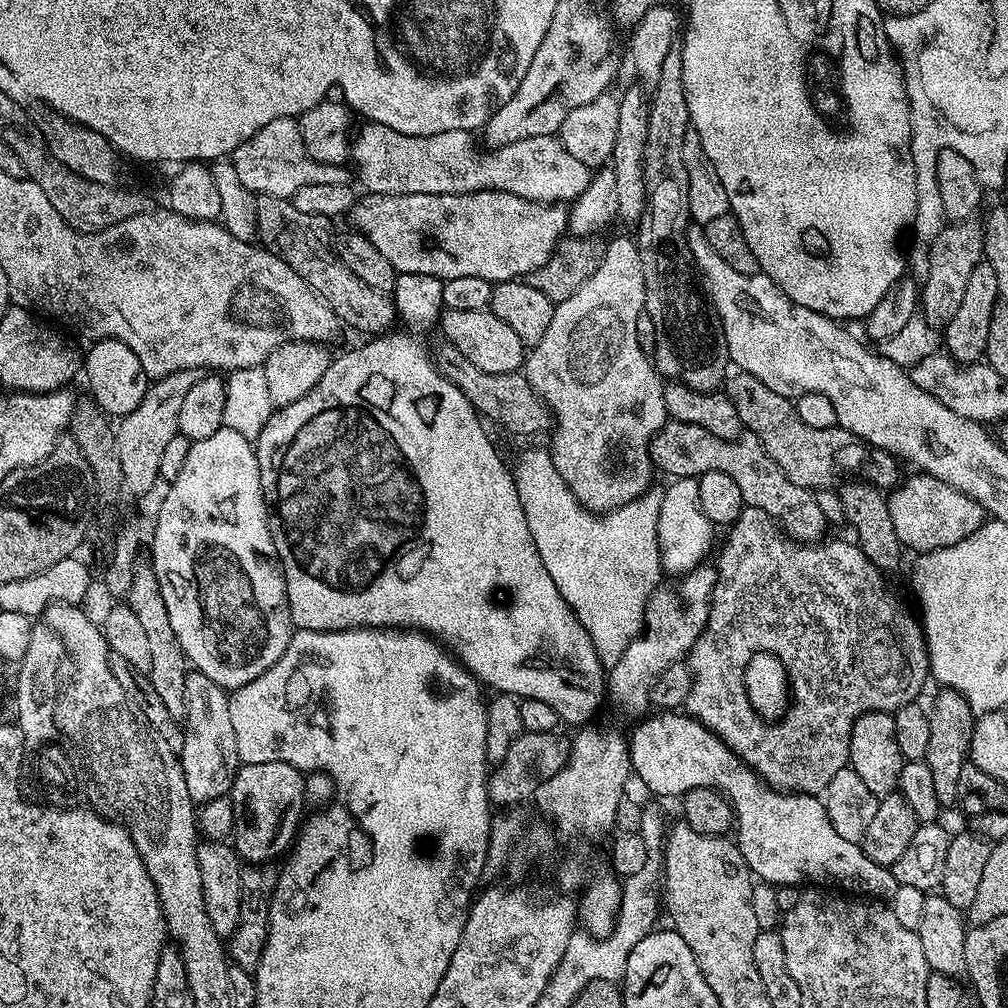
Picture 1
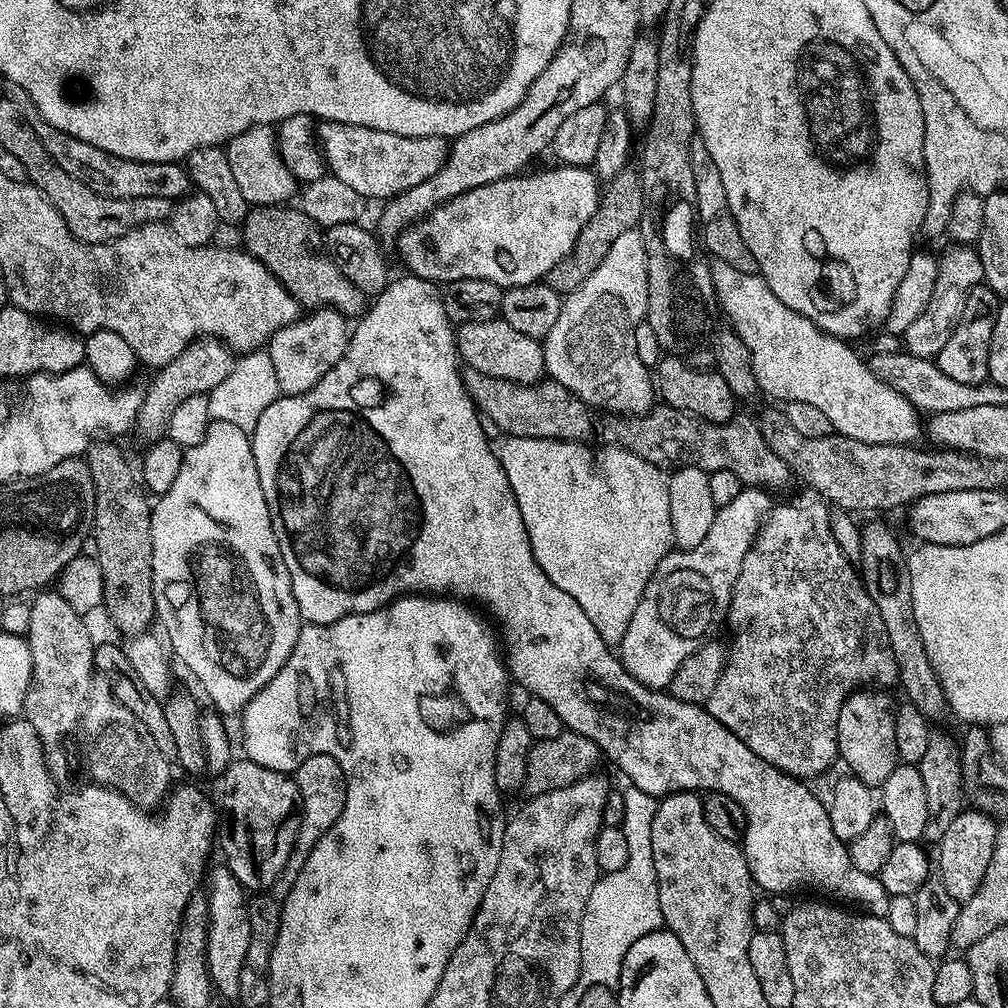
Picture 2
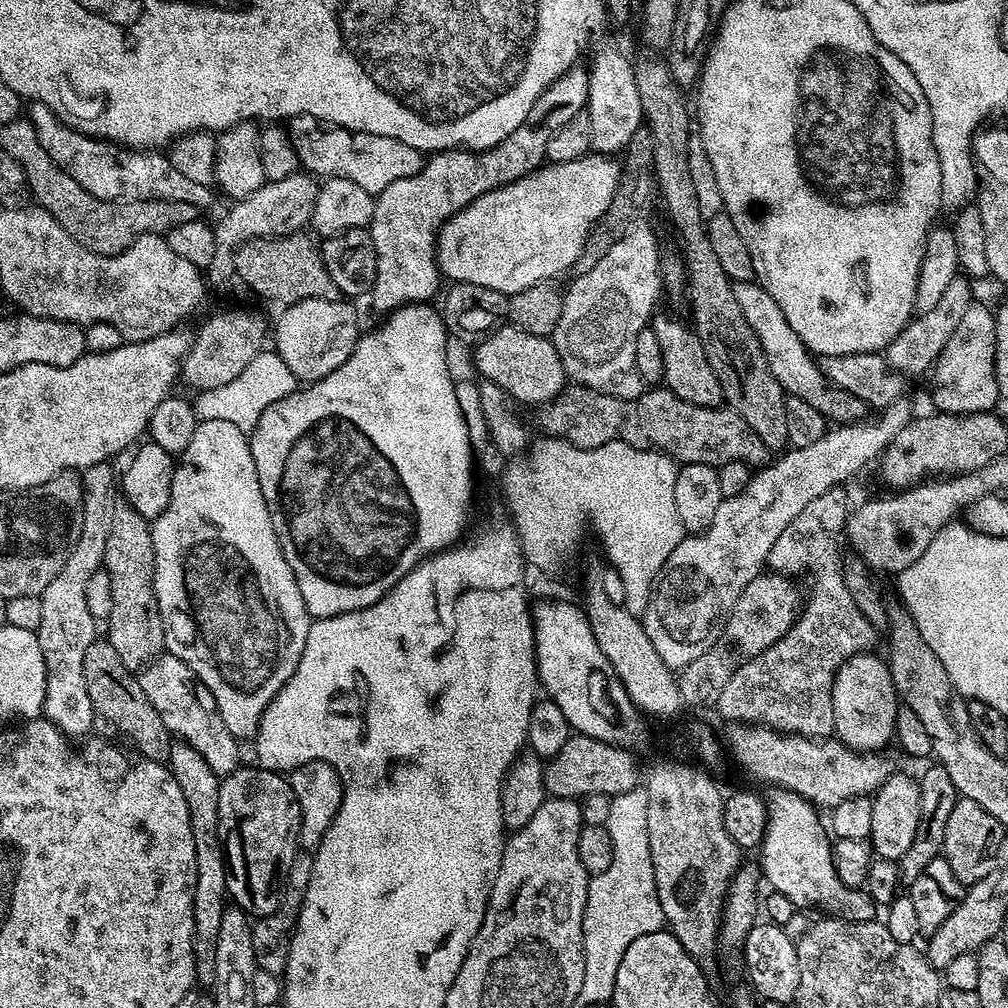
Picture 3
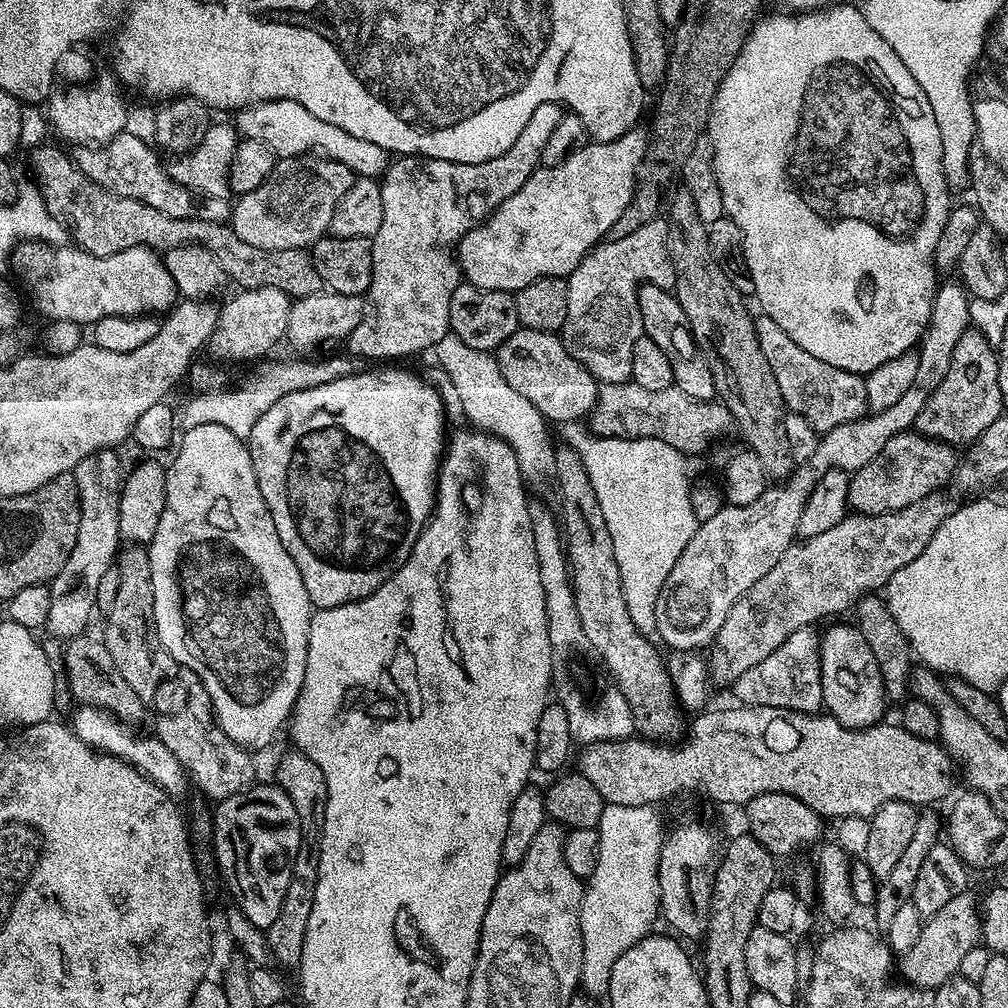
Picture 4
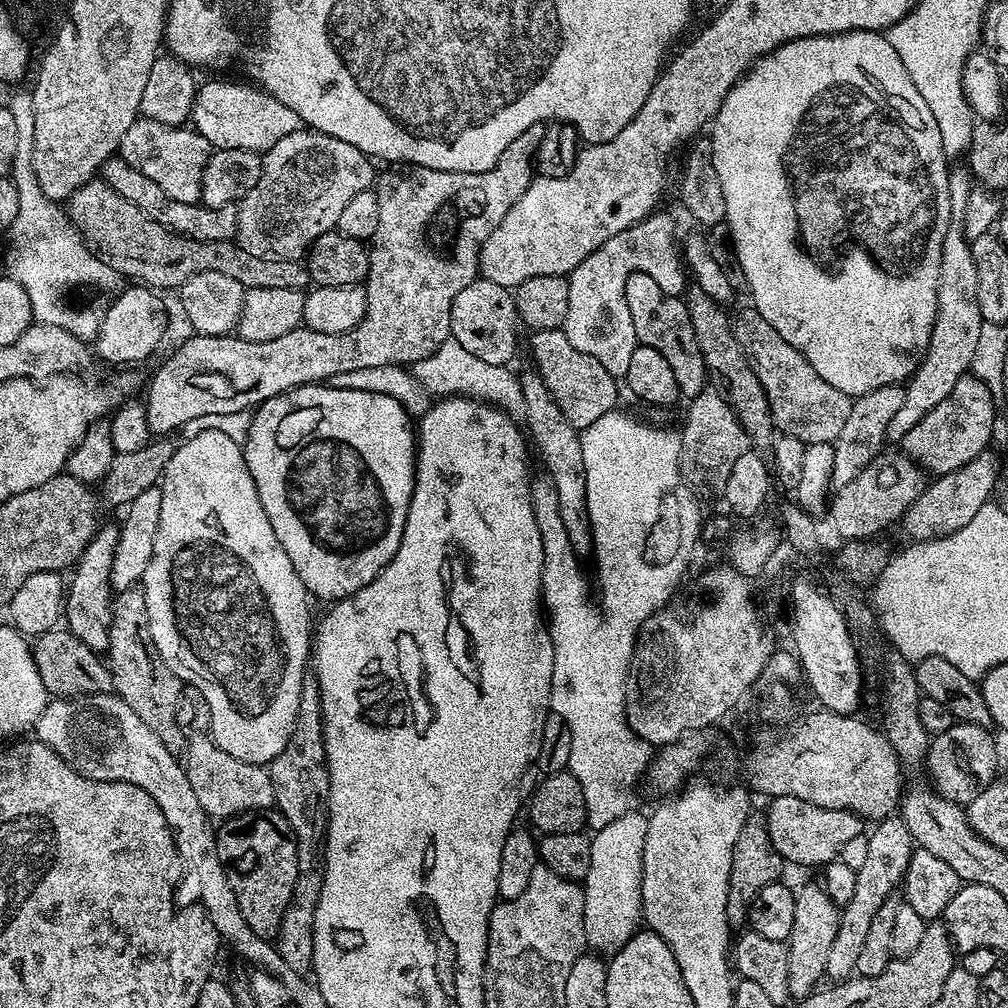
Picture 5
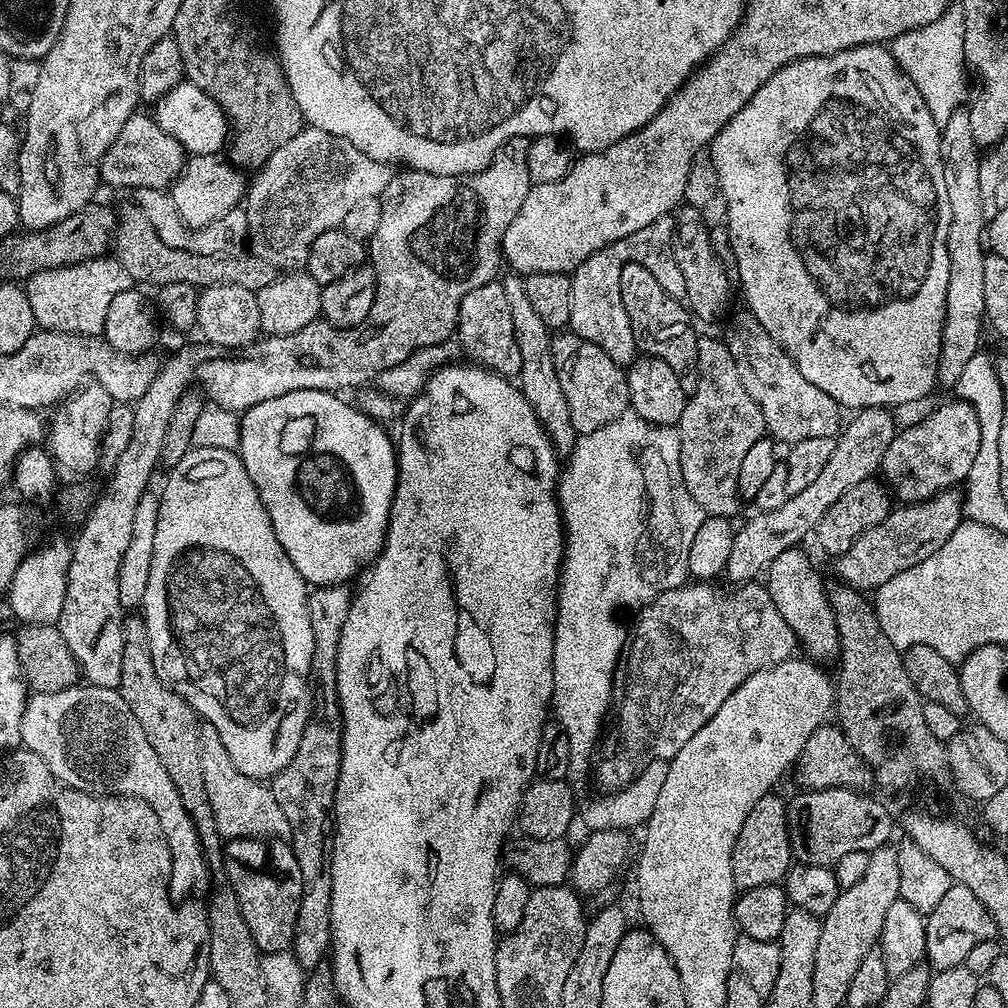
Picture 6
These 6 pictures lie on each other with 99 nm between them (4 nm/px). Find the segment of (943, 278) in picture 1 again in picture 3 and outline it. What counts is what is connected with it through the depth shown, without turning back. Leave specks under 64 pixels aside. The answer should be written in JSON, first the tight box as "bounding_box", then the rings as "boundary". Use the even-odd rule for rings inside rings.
{"bounding_box":[882,274,973,377],"boundary":[[[957,274],[949,288],[942,293],[942,298],[931,310],[919,313],[909,320],[907,326],[890,342],[882,355],[887,360],[892,371],[905,377],[920,376],[929,371],[935,365],[936,359],[942,354],[942,346],[950,342],[950,334],[958,330],[958,322],[962,322],[962,314],[966,306],[973,303],[972,288],[969,281],[963,275]]]}

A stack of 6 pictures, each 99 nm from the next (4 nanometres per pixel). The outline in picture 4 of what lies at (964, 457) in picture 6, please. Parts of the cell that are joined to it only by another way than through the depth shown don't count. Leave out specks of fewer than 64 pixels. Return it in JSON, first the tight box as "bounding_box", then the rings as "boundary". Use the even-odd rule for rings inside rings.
{"bounding_box":[914,326,1006,446],"boundary":[[[969,326],[962,338],[958,338],[958,346],[954,346],[946,378],[942,378],[938,390],[934,390],[926,406],[922,406],[922,414],[918,414],[914,428],[931,440],[941,440],[943,444],[953,446],[967,446],[973,444],[986,430],[986,426],[991,426],[1001,416],[1005,408],[1006,402],[998,386],[997,349],[979,329]]]}

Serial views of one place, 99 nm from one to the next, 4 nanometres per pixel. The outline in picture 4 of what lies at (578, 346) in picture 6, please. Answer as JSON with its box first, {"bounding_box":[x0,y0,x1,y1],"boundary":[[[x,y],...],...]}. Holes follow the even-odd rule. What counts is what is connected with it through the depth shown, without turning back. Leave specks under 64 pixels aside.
{"bounding_box":[494,327,601,426],"boundary":[[[519,327],[514,334],[510,334],[510,338],[506,338],[506,342],[500,344],[494,355],[498,370],[502,370],[502,378],[506,378],[506,382],[510,382],[510,386],[514,386],[514,390],[518,390],[522,398],[526,398],[533,406],[538,406],[544,419],[553,425],[556,423],[557,426],[563,426],[583,421],[600,397],[601,385],[590,374],[590,370],[586,370],[586,366],[578,362],[578,358],[570,355],[557,333]]]}

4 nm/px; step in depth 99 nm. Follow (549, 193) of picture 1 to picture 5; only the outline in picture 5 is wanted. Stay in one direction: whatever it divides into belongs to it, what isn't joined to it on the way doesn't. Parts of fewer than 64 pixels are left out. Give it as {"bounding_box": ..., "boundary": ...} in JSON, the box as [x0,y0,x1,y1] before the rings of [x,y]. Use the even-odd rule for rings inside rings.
{"bounding_box":[190,80,301,154],"boundary":[[[208,80],[197,87],[190,124],[195,132],[206,138],[213,149],[250,150],[263,154],[286,135],[301,131],[298,114],[294,114],[290,106],[282,106],[282,102],[278,102],[278,98],[274,98],[269,92],[248,84]]]}

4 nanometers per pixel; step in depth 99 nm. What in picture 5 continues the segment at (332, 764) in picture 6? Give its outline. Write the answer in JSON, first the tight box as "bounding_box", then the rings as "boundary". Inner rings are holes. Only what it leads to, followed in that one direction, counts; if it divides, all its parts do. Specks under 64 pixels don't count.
{"bounding_box":[267,671,330,974],"boundary":[[[315,671],[304,673],[298,714],[286,742],[286,750],[282,750],[282,754],[278,754],[278,758],[267,765],[267,769],[274,786],[275,807],[290,822],[292,833],[296,835],[298,854],[298,878],[294,882],[294,894],[290,894],[290,902],[286,906],[286,914],[282,914],[280,930],[274,937],[274,943],[290,970],[308,974],[311,973],[314,958],[314,910],[318,910],[318,897],[324,885],[324,841],[328,834],[330,790],[322,702]]]}

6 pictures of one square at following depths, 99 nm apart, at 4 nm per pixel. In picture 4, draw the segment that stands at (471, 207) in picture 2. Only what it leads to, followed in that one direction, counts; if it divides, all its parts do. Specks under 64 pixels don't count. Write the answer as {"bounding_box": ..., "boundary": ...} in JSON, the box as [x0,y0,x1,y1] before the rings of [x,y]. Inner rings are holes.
{"bounding_box":[458,127,650,294],"boundary":[[[634,127],[610,142],[589,142],[570,154],[566,162],[553,168],[537,168],[533,176],[526,178],[526,186],[522,186],[518,194],[510,194],[483,224],[471,228],[460,239],[458,259],[463,279],[479,288],[515,294],[538,278],[569,276],[584,255],[607,237],[614,222],[622,218],[622,210],[630,206],[636,189],[636,171],[644,160],[650,139],[642,128]]]}

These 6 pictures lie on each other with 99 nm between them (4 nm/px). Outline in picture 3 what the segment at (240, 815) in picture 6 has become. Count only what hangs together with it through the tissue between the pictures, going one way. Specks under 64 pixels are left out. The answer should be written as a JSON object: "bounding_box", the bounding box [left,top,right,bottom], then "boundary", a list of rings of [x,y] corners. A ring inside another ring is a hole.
{"bounding_box":[138,654,241,778],"boundary":[[[161,654],[140,669],[138,679],[146,698],[150,698],[150,706],[158,710],[158,718],[162,718],[166,730],[177,741],[194,746],[194,750],[206,758],[206,766],[210,766],[217,776],[223,778],[241,767],[241,741],[226,730],[226,722],[222,722],[222,714],[218,714],[218,706],[210,690],[206,690],[206,686],[196,679],[194,670],[190,670],[182,658]]]}

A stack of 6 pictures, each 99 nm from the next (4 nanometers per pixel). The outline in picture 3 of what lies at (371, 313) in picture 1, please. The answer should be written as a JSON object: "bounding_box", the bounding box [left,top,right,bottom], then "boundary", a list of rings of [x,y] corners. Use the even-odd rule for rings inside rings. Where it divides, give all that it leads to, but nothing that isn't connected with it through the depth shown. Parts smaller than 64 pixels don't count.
{"bounding_box":[235,235,337,306],"boundary":[[[304,235],[252,239],[239,245],[235,252],[235,275],[240,275],[241,282],[249,284],[258,295],[268,300],[277,300],[280,306],[297,304],[310,298],[337,299],[334,278],[326,274],[317,241],[311,235]]]}

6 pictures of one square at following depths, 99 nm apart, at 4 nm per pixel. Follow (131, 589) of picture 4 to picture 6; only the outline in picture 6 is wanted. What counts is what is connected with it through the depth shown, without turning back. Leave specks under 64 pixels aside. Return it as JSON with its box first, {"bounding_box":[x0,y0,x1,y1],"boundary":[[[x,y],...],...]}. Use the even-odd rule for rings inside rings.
{"bounding_box":[118,614,224,869],"boundary":[[[128,614],[124,618],[122,678],[118,691],[126,706],[134,714],[134,718],[138,718],[142,734],[146,734],[146,742],[150,742],[150,746],[154,746],[154,754],[162,758],[166,774],[170,774],[174,786],[178,786],[178,794],[182,794],[182,802],[198,830],[198,838],[200,845],[204,847],[204,858],[208,861],[209,869],[219,869],[224,863],[222,837],[212,816],[210,802],[206,798],[204,785],[206,752],[200,749],[201,725],[192,707],[175,690],[164,684],[162,678],[158,678],[158,670],[154,670],[154,658],[150,654],[150,638],[143,615],[140,614]]]}

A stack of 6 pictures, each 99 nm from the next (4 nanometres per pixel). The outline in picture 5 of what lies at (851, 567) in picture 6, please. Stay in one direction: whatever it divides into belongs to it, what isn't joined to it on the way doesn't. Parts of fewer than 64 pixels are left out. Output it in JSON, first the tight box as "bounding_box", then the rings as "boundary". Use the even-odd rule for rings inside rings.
{"bounding_box":[902,450,1000,541],"boundary":[[[992,450],[980,452],[978,458],[966,462],[966,466],[950,474],[935,477],[925,487],[924,493],[908,508],[903,518],[902,527],[905,534],[909,536],[909,541],[937,540],[962,530],[962,526],[966,526],[966,522],[970,522],[970,518],[978,514],[980,507],[993,499],[992,491],[995,490],[999,480],[1000,464],[996,461]]]}

